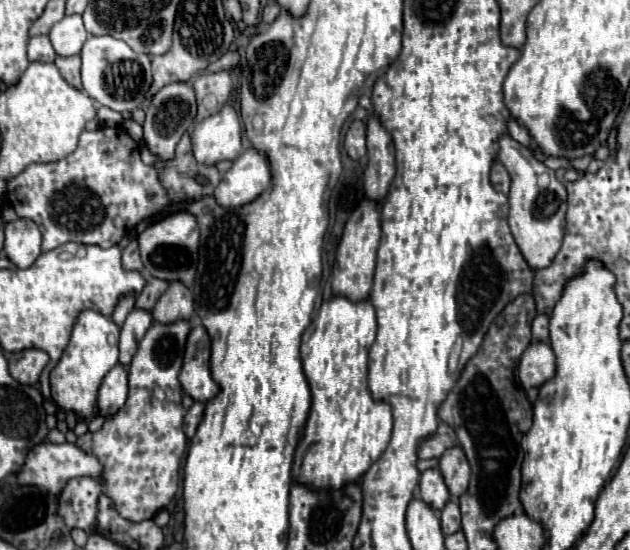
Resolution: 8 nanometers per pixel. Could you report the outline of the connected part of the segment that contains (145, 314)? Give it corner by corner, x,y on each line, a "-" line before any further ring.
132,309
132,313
126,317
124,325
122,325
122,333
120,333
120,363
130,365
138,343
142,341
142,337
146,335
146,329
152,325
152,313
146,309

